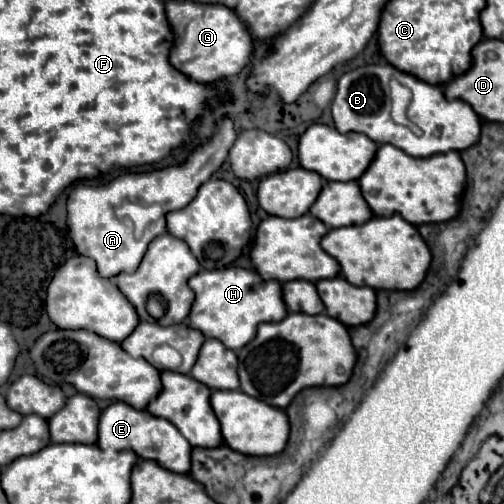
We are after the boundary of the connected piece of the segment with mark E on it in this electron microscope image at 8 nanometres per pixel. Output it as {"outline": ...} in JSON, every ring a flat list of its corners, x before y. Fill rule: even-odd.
{"outline":[[113,402,101,412,97,446,101,450,133,450,139,458,153,460,159,466,177,474,187,474,191,468,191,444,187,450,187,438,169,420,151,416,147,410,135,410,123,402],[187,454,189,454,189,466,187,466]]}

